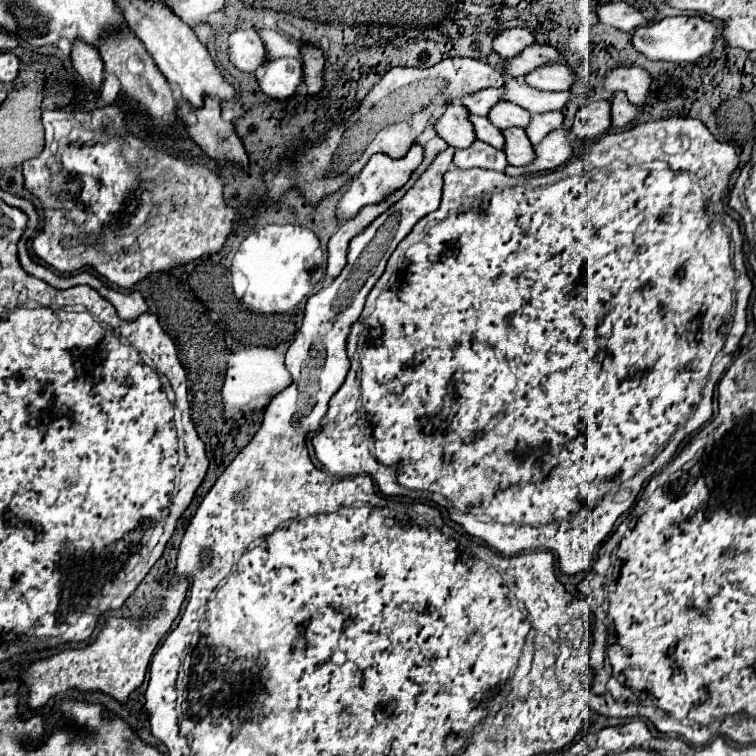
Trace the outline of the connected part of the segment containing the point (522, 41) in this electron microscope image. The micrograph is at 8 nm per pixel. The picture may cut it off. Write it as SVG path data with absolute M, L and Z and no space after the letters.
M513 28L513 30L501 32L495 38L493 50L509 60L509 58L519 56L527 46L533 46L533 44L537 44L533 32L529 32L527 28Z

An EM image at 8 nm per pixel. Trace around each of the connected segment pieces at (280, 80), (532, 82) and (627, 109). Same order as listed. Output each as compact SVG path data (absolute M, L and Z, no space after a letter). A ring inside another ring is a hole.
M279 58L271 60L265 74L259 78L261 90L277 100L291 98L299 84L303 84L303 62L301 58Z
M551 64L527 74L525 80L531 88L537 88L537 90L571 90L577 76L567 66Z
M617 92L611 98L613 106L611 106L611 114L615 114L615 128L627 128L633 124L633 120L639 114L639 106L627 100L627 94Z

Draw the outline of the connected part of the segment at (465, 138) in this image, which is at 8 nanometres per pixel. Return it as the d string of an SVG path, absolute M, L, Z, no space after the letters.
M449 104L445 114L435 122L435 130L455 148L467 148L475 142L475 128L469 120L469 110L463 104Z

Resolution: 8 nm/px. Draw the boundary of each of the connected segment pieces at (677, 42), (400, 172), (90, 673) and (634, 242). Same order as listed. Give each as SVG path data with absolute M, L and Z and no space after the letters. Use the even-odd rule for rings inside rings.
M675 16L675 18L663 18L659 22L635 30L633 46L651 60L697 62L705 54L713 52L719 36L721 36L721 26L711 20L705 20L701 16Z
M415 144L411 146L411 150L407 152L405 158L399 158L399 160L393 160L391 156L387 154L375 154L371 156L371 160L365 164L365 168L359 172L359 176L355 176L349 184L349 190L345 192L345 196L339 200L339 206L337 206L337 218L339 220L345 220L349 216L355 216L359 212L361 206L365 204L375 204L375 202L381 202L391 190L397 190L401 188L409 176L413 174L413 170L423 162L423 146L421 144Z
M179 582L177 586L169 588L163 598L163 608L159 616L151 618L149 622L145 620L125 620L125 618L107 618L107 626L101 630L95 642L91 642L85 648L75 648L75 650L63 650L57 656L51 656L49 660L37 660L29 670L21 672L21 680L29 686L29 708L41 708L47 704L47 700L55 694L63 694L67 688L79 688L79 690L101 690L117 700L125 702L129 698L129 692L133 692L145 678L147 666L151 664L151 658L157 650L157 644L161 642L163 634L171 628L173 620L179 614L181 602L185 598L187 582Z
M667 118L667 120L657 120L657 122L647 122L647 124L649 124L649 136L641 136L641 134L643 134L643 132L645 132L645 128L641 128L641 132L639 132L639 126L633 126L633 128L629 128L629 130L623 130L623 132L609 132L609 134L605 134L605 136L603 136L603 138L601 138L601 140L597 140L597 142L593 142L593 144L591 144L591 146L587 146L587 152L585 152L585 154L581 154L581 156L579 156L579 158L577 158L577 160L575 160L575 162L571 162L571 164L567 164L567 166L565 166L565 168L563 168L563 170L567 170L567 172L575 172L575 170L579 170L579 168L588 168L588 171L589 171L589 172L581 172L581 174L577 174L577 176L571 176L571 174L567 174L567 172L561 172L561 174L559 174L559 170L555 170L555 172L551 172L551 174L539 174L539 176L507 176L507 174L503 174L503 172L495 172L495 170L483 170L483 168L469 168L469 170L459 170L459 168L453 168L453 170L449 170L449 172L447 172L447 174L445 174L445 186L443 186L443 200L441 200L441 208L439 208L439 210L435 210L435 212L431 212L431 214L427 214L427 216L425 216L425 218L421 218L421 220L419 220L419 222L417 222L417 224L415 224L415 226L413 226L413 230L411 230L411 234L407 234L407 238L403 238L403 242L399 242L399 246L403 246L403 258L399 258L399 266L395 266L395 274L391 274L391 278L387 278L387 286L383 286L383 290L379 290L379 294L377 294L377 282L376 282L376 284L375 284L375 285L374 285L374 287L373 287L373 288L375 288L375 298L367 298L367 300L371 300L371 306L365 306L365 305L364 305L364 308L363 308L363 311L362 311L362 312L361 312L361 315L360 315L360 317L359 317L359 320L357 320L357 322L355 322L355 324L353 324L353 326L351 326L351 330L350 330L350 334L349 334L349 336L348 336L348 340L347 340L347 345L346 345L346 351L347 351L347 354L348 354L348 358L349 358L349 361L350 361L350 368L349 368L349 371L348 371L348 373L347 373L347 378L345 378L345 381L344 381L344 382L343 382L343 386L341 386L341 388L339 388L339 392L337 392L337 394L335 394L335 396L333 396L333 398L331 398L331 402L329 402L329 412L327 412L327 416L329 416L329 422L327 422L327 424L325 424L325 426L323 426L323 430L321 430L321 432L317 432L317 434L315 434L315 438L313 438L313 448L315 448L315 456L317 456L317 460L319 460L319 462L321 462L321 464L323 464L323 468L327 468L327 472L329 472L329 474L333 474L333 476L357 476L357 474L367 474L367 476L371 476L371 478L373 478L373 480L377 480L377 486L379 486L379 488L381 488L381 492L383 492L383 494L385 494L385 496L399 496L399 486L403 486L403 488L409 488L409 490L423 490L423 492L433 492L433 494L436 494L436 496L438 496L438 497L441 497L441 498L442 498L442 497L443 497L443 498L447 498L447 500L449 500L449 502L451 502L451 504L449 504L449 506L448 506L448 508L447 508L447 509L448 509L448 512L449 512L449 518L451 518L451 520L455 520L455 522L457 522L457 524L461 524L461 526L463 526L463 530L465 530L465 532L467 532L467 534L471 534L471 536L479 536L479 538L481 538L481 540L485 540L485 542L487 542L487 544L489 544L489 546L493 546L493 548L495 548L495 550L499 550L499 552L501 552L501 554L507 554L507 556L515 556L515 554L521 554L521 552L539 552L539 550L549 550L549 552L551 552L551 554L555 554L555 556L557 556L557 558L559 558L559 568L561 568L561 572L565 572L565 574L579 574L579 572L587 572L587 570L589 570L589 568L591 568L591 566L593 566L593 562L595 562L595 556L597 556L597 550L599 550L599 546L601 546L601 544L603 544L603 540L605 540L605 538L607 538L607 536L609 536L609 534L611 534L611 530L613 530L613 526L615 526L615 522L617 522L617 518L619 518L619 516L621 516L621 514L623 514L623 512L625 512L625 510L627 510L627 508L629 508L629 506L631 506L631 504L633 504L633 502L635 502L635 498L637 498L637 494L639 494L639 490L641 490L641 486L643 486L643 482L645 482L645 480L649 480L649 478L651 478L651 476L653 476L653 474L657 474L657 472L659 472L659 470L661 470L661 468L663 468L663 466L667 466L667 464L669 464L669 462L671 462L671 460L673 460L673 458L675 458L675 454L677 454L677 450L679 450L679 444L681 444L681 442L683 442L683 440L685 440L685 438L687 438L687 436L689 436L689 434L691 434L691 432L695 432L695 430L697 430L697 429L698 429L698 428L700 428L700 427L701 427L701 426L702 426L702 425L703 425L703 424L705 424L705 422L707 422L707 421L708 421L708 420L709 420L709 416L707 416L707 414L713 414L713 390L715 390L715 386L717 386L717 382L719 382L719 378L721 378L721 374L723 374L723 368L721 368L721 362L717 362L717 364L715 364L715 366L713 366L713 368L711 368L711 364L713 364L713 360L715 360L715 358L717 358L717 354L719 354L719 352L721 352L721 350L723 350L723 342L725 342L725 340L727 340L727 344L725 344L725 354L729 354L729 356L731 356L731 354L733 354L733 352L735 352L735 351L737 351L737 349L738 349L738 348L739 348L739 342L741 342L741 338L743 338L743 334L745 334L745 330L747 330L747 306L749 306L749 298L751 298L751 292L753 292L753 282L751 282L751 278L749 278L749 274L747 274L747 270L746 270L746 268L745 268L745 262L746 262L746 259L745 259L745 256L744 256L744 255L743 255L743 251L742 251L742 246L743 246L743 243L744 243L744 235L743 235L743 234L742 234L742 232L741 232L741 229L740 229L740 226L739 226L739 224L738 224L738 222L737 222L737 221L735 221L735 220L734 220L734 219L732 219L732 218L731 218L731 217L730 217L730 216L728 216L728 215L727 215L727 214L726 214L726 212L725 212L725 196L727 196L727 194L729 194L729 184L731 184L731 178L733 178L733 174L735 174L735 172L737 172L737 168L739 168L739 156L737 156L737 152L735 152L735 148L733 148L733 146L731 146L731 144L725 144L725 142L719 142L719 140L715 140L715 136L713 136L713 134L711 134L711 132L709 132L709 130L707 130L707 126L705 126L705 124L703 124L703 122L701 122L701 120L695 120L695 118ZM621 488L629 488L629 492L631 492L631 494L629 494L629 498L627 498L627 500L625 500L625 502L615 502L615 494L617 494L617 492L619 492L619 490L621 490Z

